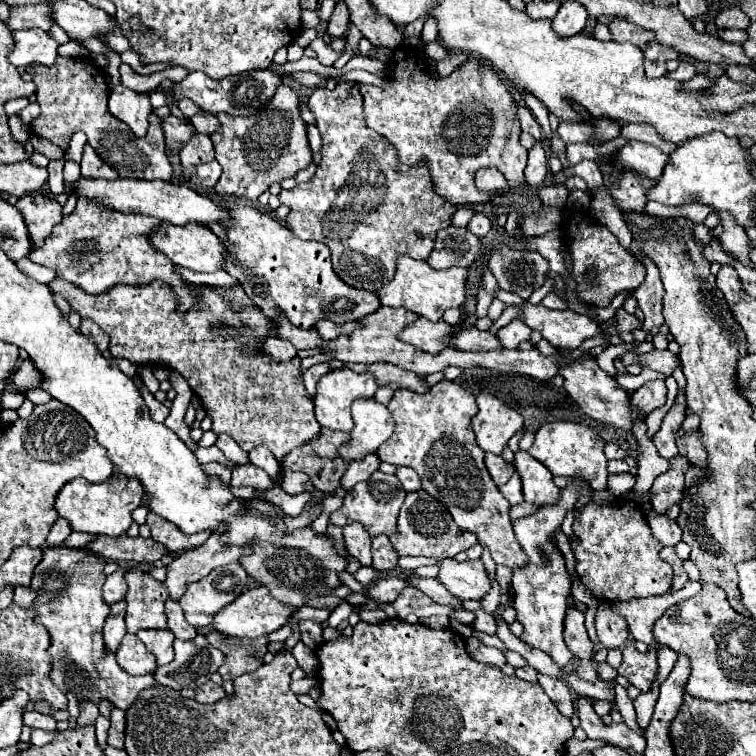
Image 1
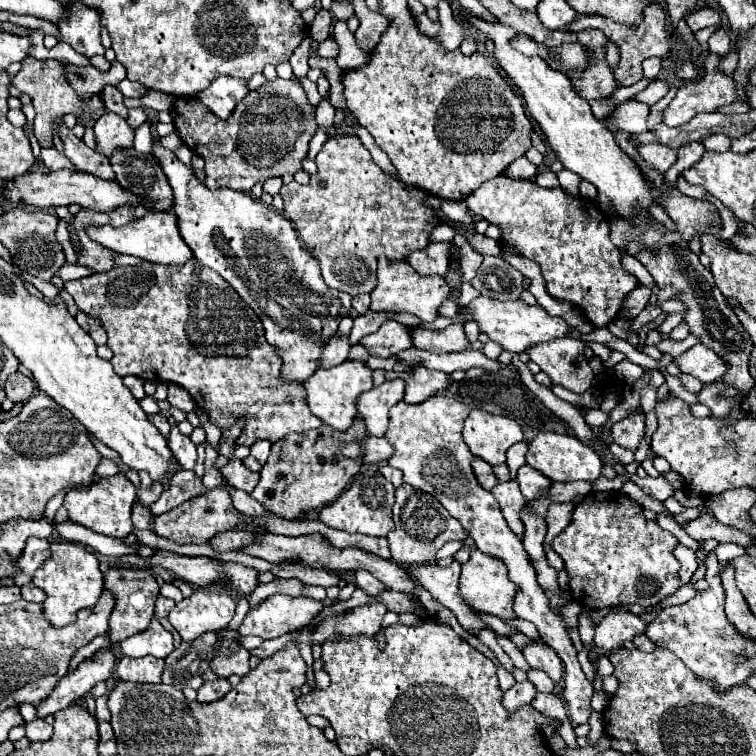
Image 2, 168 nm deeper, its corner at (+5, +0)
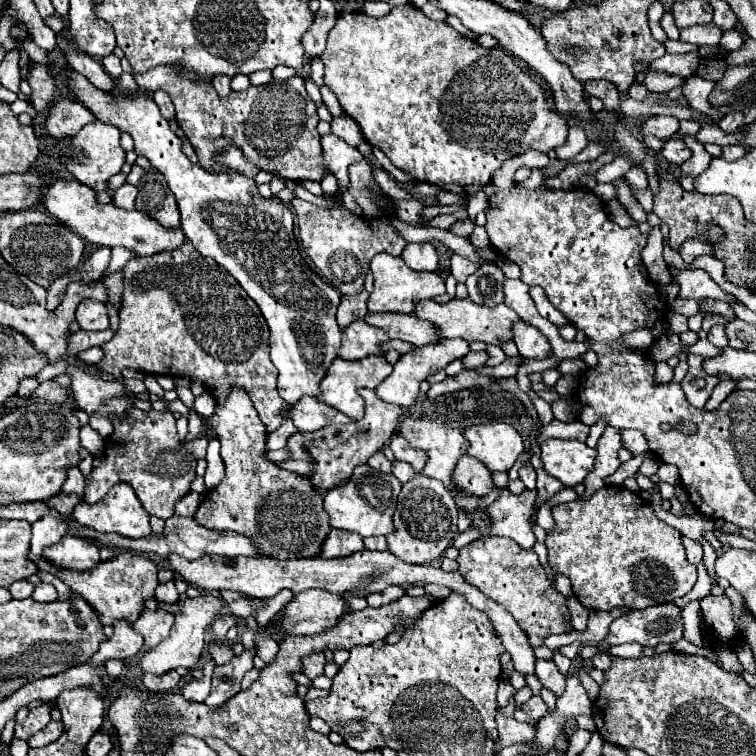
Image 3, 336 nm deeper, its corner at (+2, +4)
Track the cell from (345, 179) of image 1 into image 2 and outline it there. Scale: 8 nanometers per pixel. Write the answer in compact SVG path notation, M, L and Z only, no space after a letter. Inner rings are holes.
M348 132L330 134L316 156L316 164L318 172L310 176L310 182L306 186L298 182L282 186L280 196L284 200L284 216L292 222L304 248L320 260L324 282L330 288L348 292L350 296L372 292L378 284L376 270L380 254L392 260L406 260L410 252L424 250L430 242L428 238L434 228L434 218L438 218L436 210L426 204L430 194L416 186L404 186L404 182L400 182L396 176L384 172L372 160L360 138Z

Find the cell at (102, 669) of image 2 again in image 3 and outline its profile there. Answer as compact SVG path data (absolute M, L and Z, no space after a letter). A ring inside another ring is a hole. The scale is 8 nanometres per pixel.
M49 704L29 710L27 718L25 718L21 724L15 724L15 738L19 738L19 740L29 740L33 734L37 734L39 730L43 730L43 728L49 724L49 720L51 720Z

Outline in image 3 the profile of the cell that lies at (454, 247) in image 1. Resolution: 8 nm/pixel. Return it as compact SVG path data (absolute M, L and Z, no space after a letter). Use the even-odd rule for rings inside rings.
M425 242L425 244L407 244L401 258L409 264L409 268L417 272L435 272L437 270L437 252L435 248Z

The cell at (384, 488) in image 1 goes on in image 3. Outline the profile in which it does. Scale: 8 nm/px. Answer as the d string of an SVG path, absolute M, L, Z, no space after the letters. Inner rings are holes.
M361 464L353 470L351 478L329 490L325 494L325 510L331 518L331 526L339 530L357 532L361 536L387 536L393 528L393 512L397 506L397 494L401 490L401 482L393 474L379 472L367 464Z

